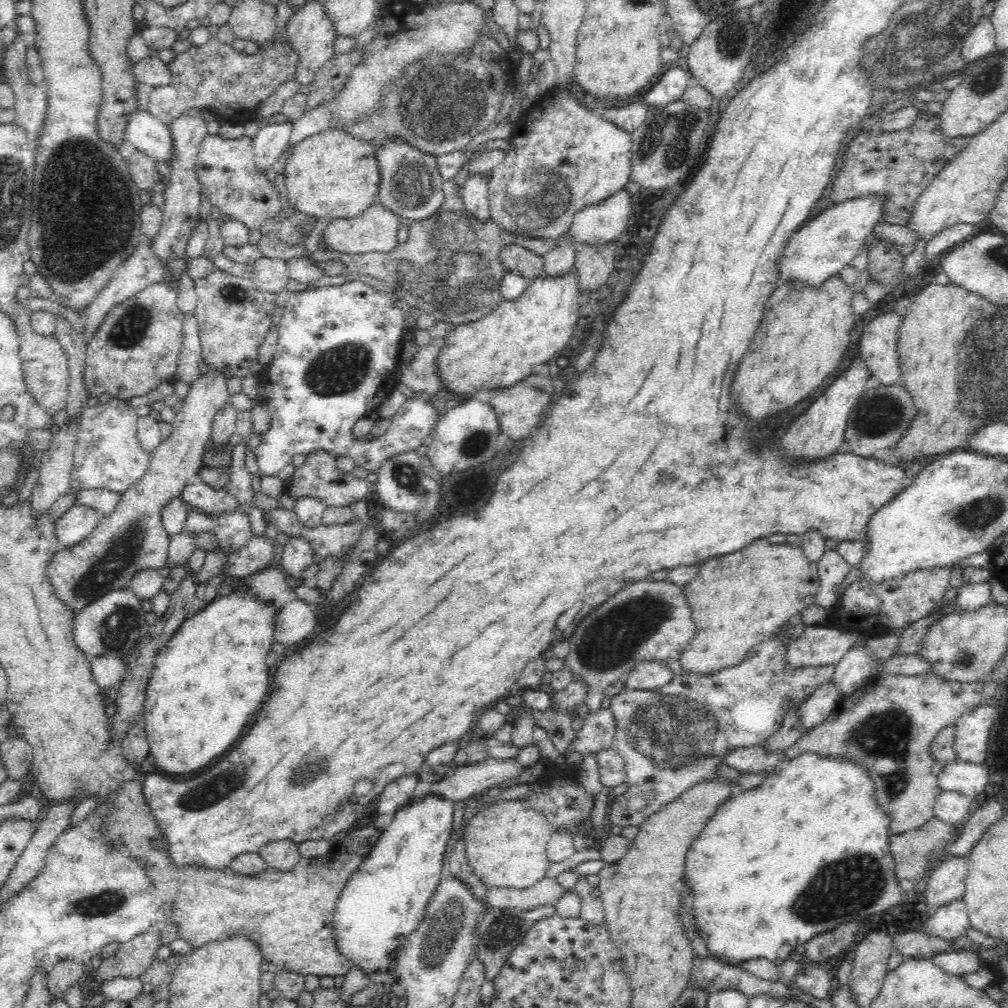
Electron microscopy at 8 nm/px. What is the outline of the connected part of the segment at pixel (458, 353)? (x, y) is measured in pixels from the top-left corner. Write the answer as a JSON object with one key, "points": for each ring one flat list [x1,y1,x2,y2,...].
{"points":[[575,268,557,277,544,274,529,281,526,290,516,300,502,300,490,314,475,321,455,325,454,330,440,341,437,366,443,382,442,390,460,395,461,400,465,401,482,389,510,388,532,375,533,367,558,359,556,354,570,342,576,330,576,322,580,318,578,298,581,294]]}

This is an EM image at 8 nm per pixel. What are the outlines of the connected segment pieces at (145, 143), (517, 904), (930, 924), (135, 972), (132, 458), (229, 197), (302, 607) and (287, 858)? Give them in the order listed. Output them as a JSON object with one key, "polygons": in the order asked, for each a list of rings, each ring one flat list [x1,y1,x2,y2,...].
{"polygons":[[[136,109,126,123,126,142,155,162,172,162,173,140,169,125,156,120,148,110]],[[545,877,528,888,490,887,486,896,490,908,532,910,538,906,556,906,560,895,569,890,570,888,562,888,554,878]],[[962,899,954,900,936,909,936,913,922,924,920,931,944,940,955,940,966,935,966,929,970,927,968,916,965,902]],[[158,925,128,942,120,942,95,970,95,980,102,985,106,980,120,976,132,979,140,977,157,960,156,950,160,946]],[[111,399,105,405,92,402,81,412,80,417,69,484,71,489,98,488,123,494,146,474,150,462,149,453,141,447,137,438,139,417,136,409,130,408,126,401]],[[208,134,199,144,196,160,197,179,210,199,211,206,220,209,220,218,224,223,238,220,249,230,258,230,265,220,282,213,284,198,268,181,266,173,256,167,252,138,243,135,242,138,228,139,220,134]],[[300,598,291,600,276,610,273,639,286,648,302,643,316,628,314,608]],[[290,840,274,841,262,846,259,856,265,860,267,869,276,871,290,871,303,858,299,852,299,844]]]}

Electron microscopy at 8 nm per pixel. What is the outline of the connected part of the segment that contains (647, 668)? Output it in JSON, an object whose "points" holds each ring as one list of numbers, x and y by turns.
{"points":[[640,660,624,678,625,688,632,690,654,690,672,680,673,673,661,660]]}

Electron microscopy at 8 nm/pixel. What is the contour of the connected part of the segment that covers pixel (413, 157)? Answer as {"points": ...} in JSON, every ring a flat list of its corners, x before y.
{"points":[[390,139,375,149,380,167,380,184,374,204,381,204,400,218,419,221,432,216,444,200,443,182,436,157,406,143,404,139]]}

